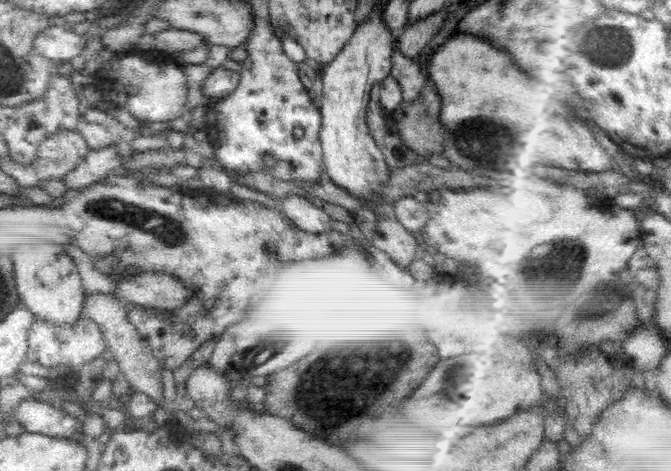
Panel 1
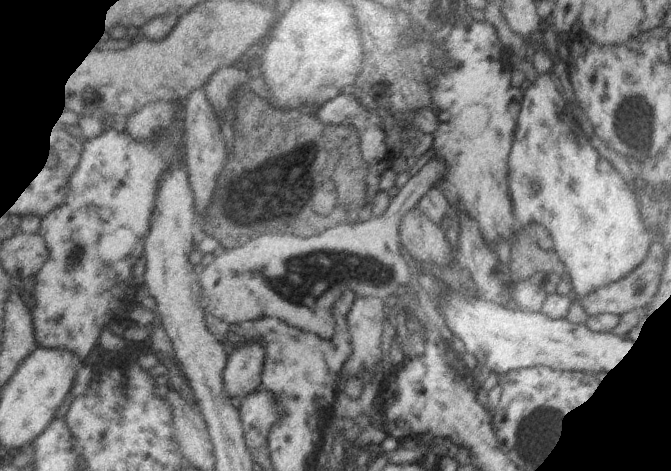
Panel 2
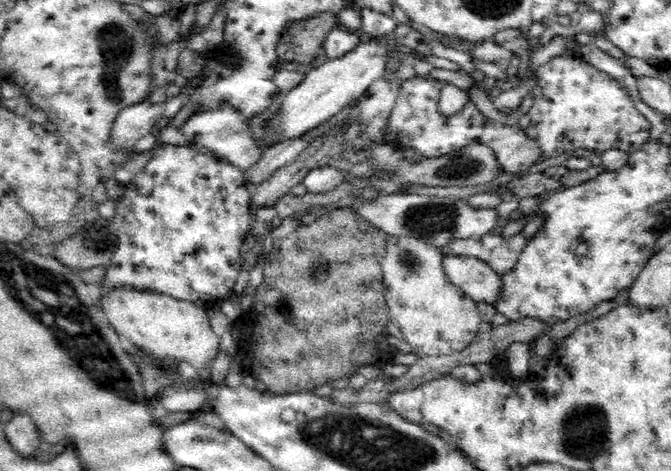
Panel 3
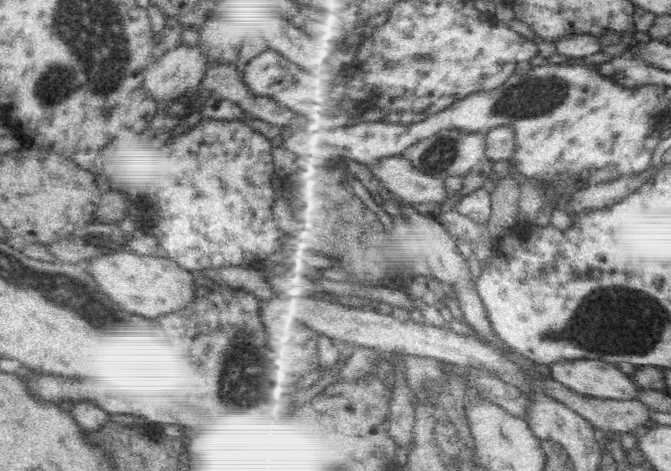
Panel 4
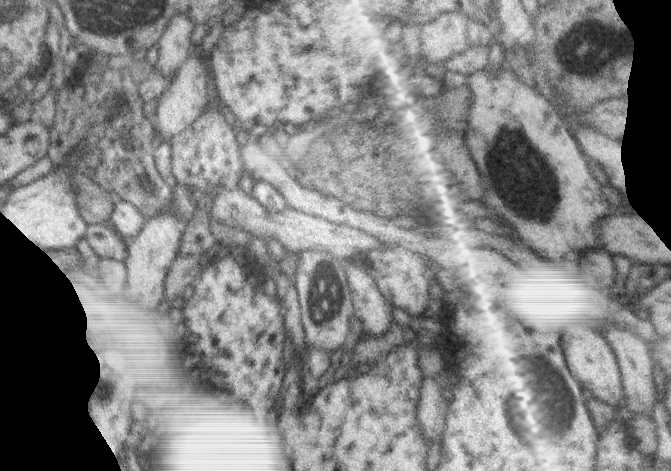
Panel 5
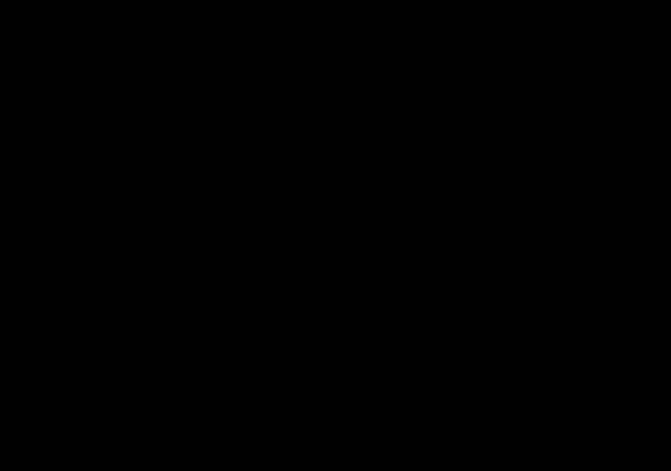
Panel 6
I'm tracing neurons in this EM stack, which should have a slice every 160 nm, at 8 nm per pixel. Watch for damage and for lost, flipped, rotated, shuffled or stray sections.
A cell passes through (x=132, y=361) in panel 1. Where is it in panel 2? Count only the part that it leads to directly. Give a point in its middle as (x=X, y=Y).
(x=190, y=430)

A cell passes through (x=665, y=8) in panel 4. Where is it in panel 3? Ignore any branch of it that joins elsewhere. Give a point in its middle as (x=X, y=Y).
(x=658, y=96)

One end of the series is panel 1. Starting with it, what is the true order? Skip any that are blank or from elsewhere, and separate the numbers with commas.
1, 2, 3, 5, 4

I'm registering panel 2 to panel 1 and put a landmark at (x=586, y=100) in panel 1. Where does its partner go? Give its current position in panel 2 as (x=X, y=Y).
(x=583, y=109)

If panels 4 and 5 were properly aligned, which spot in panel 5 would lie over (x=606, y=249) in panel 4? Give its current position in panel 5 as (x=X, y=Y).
(x=470, y=431)

